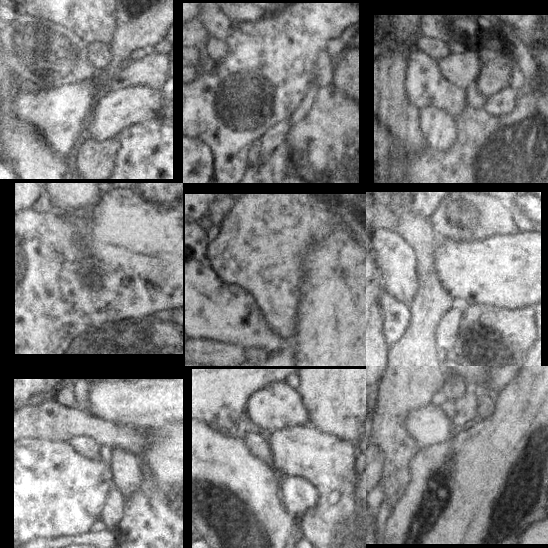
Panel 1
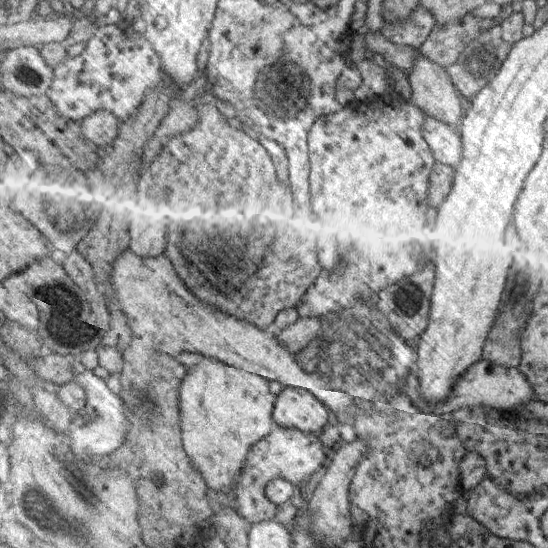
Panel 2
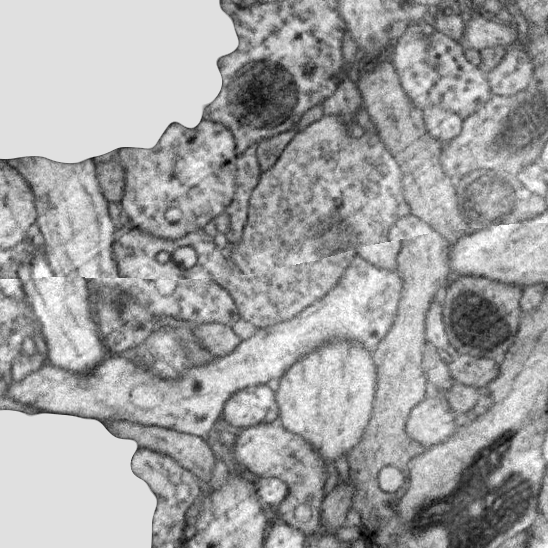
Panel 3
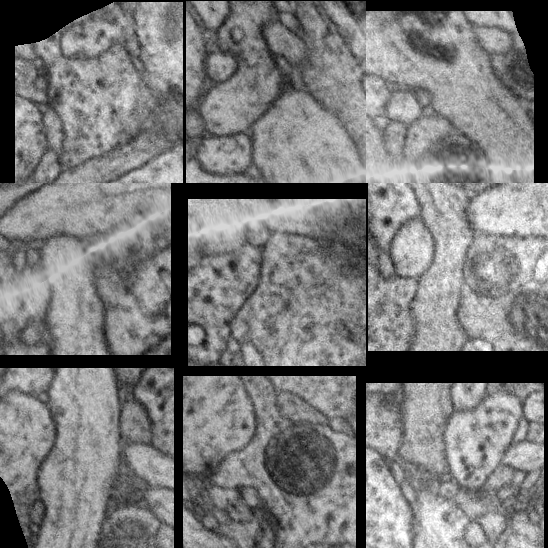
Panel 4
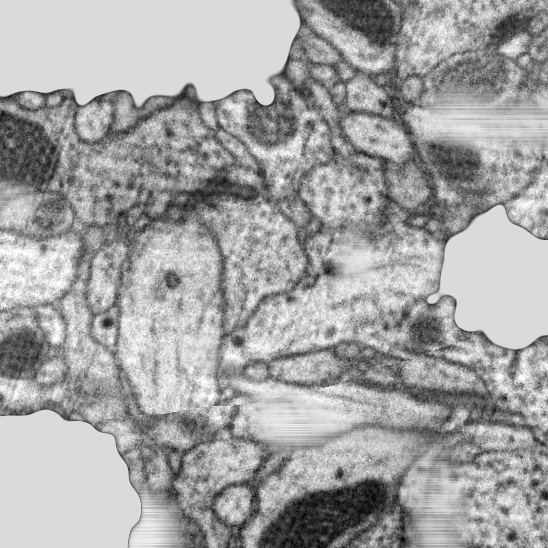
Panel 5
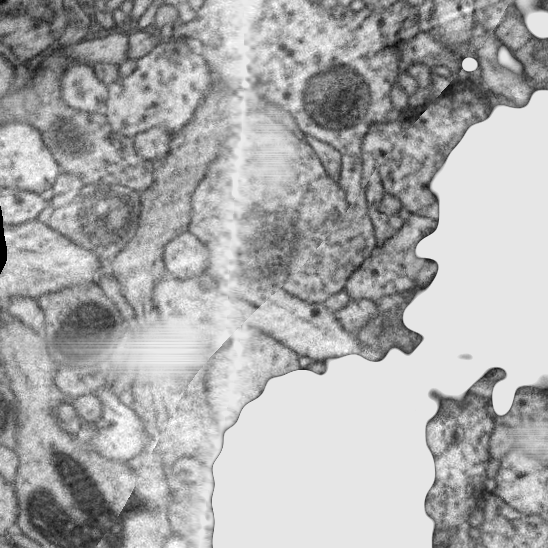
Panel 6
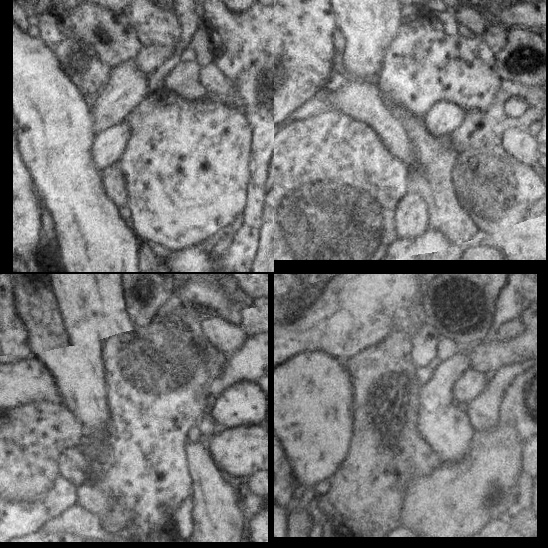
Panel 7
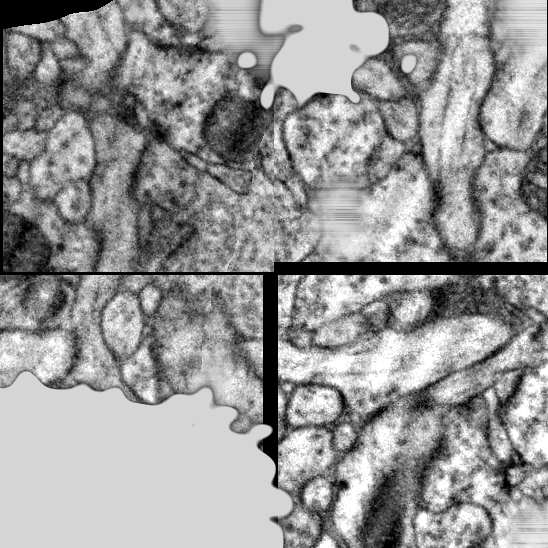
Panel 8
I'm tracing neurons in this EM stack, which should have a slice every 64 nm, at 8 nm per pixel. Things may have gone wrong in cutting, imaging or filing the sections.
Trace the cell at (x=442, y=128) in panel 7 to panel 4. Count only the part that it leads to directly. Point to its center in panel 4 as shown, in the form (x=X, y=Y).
(x=467, y=389)

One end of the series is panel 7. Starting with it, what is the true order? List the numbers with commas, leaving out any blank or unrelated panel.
7, 2, 6, 3, 4, 8, 1, 5

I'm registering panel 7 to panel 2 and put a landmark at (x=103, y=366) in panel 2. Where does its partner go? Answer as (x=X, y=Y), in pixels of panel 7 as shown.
(x=434, y=354)

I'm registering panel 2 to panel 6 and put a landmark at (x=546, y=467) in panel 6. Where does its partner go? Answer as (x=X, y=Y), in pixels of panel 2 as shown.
(x=519, y=490)

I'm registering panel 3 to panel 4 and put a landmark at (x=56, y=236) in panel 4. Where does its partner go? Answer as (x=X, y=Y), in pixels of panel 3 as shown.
(x=76, y=365)

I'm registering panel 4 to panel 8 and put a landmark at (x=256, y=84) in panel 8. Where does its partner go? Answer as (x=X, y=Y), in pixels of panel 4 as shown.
(x=281, y=505)

